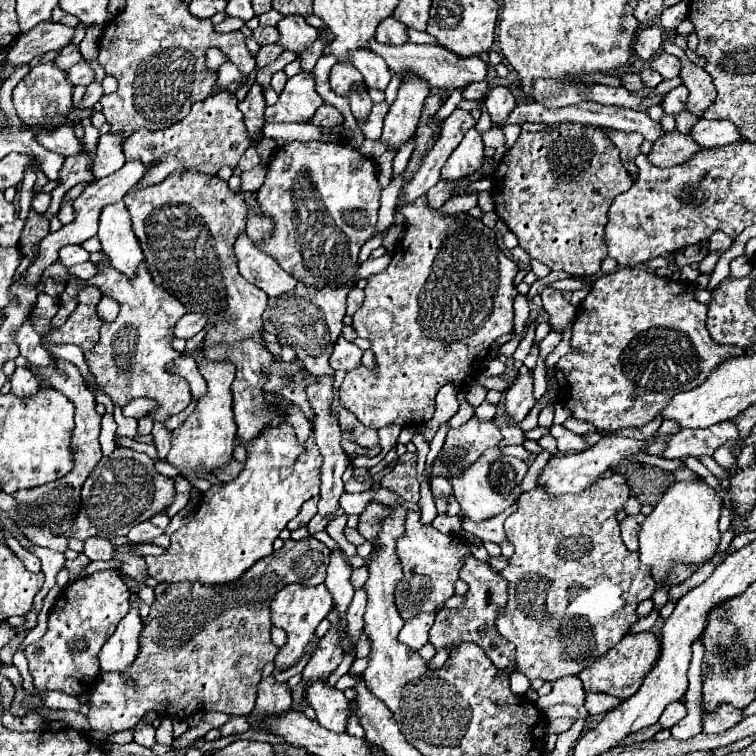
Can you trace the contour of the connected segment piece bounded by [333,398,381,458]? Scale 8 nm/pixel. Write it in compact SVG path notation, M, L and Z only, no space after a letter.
M339 398L333 400L333 410L339 412L339 426L343 430L341 446L349 454L349 458L355 458L359 454L377 456L381 452L377 430L365 428L357 418L353 418L353 414L341 404Z

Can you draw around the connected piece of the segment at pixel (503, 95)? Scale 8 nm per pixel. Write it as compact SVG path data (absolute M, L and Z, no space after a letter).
M497 86L497 88L489 90L489 94L485 98L485 108L491 116L493 126L501 126L507 120L507 116L511 114L511 110L515 108L515 98L507 86Z

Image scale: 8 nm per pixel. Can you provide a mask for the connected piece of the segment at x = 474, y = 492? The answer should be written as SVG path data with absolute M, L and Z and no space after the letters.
M489 448L471 468L451 480L455 500L459 502L463 516L473 522L483 522L499 516L503 510L513 506L521 494L521 480L525 478L527 470L529 466L523 460L503 456L499 448Z

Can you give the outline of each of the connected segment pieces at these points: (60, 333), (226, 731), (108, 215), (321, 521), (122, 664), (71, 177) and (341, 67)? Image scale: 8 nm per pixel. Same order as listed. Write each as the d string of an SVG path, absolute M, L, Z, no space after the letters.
M87 284L81 286L77 308L71 312L71 316L65 320L59 328L49 328L47 336L53 344L75 344L83 352L91 350L99 340L99 328L101 320L95 314L95 306L101 300L101 290Z
M235 716L227 724L223 724L219 730L221 730L221 736L227 738L231 734L243 734L243 732L247 732L249 730L249 724L247 724L247 718L245 716L241 716L241 718Z
M123 202L103 208L97 238L101 240L101 248L109 256L111 266L125 278L133 278L137 266L143 264L143 252Z
M339 507L339 509L337 510L337 513L334 513L332 516L329 516L327 518L323 518L319 514L316 514L307 525L308 530L309 530L309 535L313 536L313 534L317 532L324 531L325 527L330 521L332 521L335 518L340 517L343 514L344 514L344 511L341 507Z
M131 590L129 596L129 612L121 618L117 630L113 636L105 642L105 646L99 652L101 672L125 672L129 664L137 658L139 652L139 634L143 628L141 616L139 616L139 594Z
M87 150L81 152L81 154L77 154L77 156L67 158L65 160L65 166L63 166L63 170L59 174L59 186L51 192L53 202L51 202L49 210L45 212L45 218L51 218L53 214L59 212L61 198L63 198L63 194L69 188L73 188L79 182L89 182L89 180L93 180L93 174L87 170Z
M335 64L331 68L331 76L329 76L329 84L331 90L343 98L349 98L353 94L355 88L365 88L363 80L361 80L361 72L357 72L357 68L353 68L353 64Z

